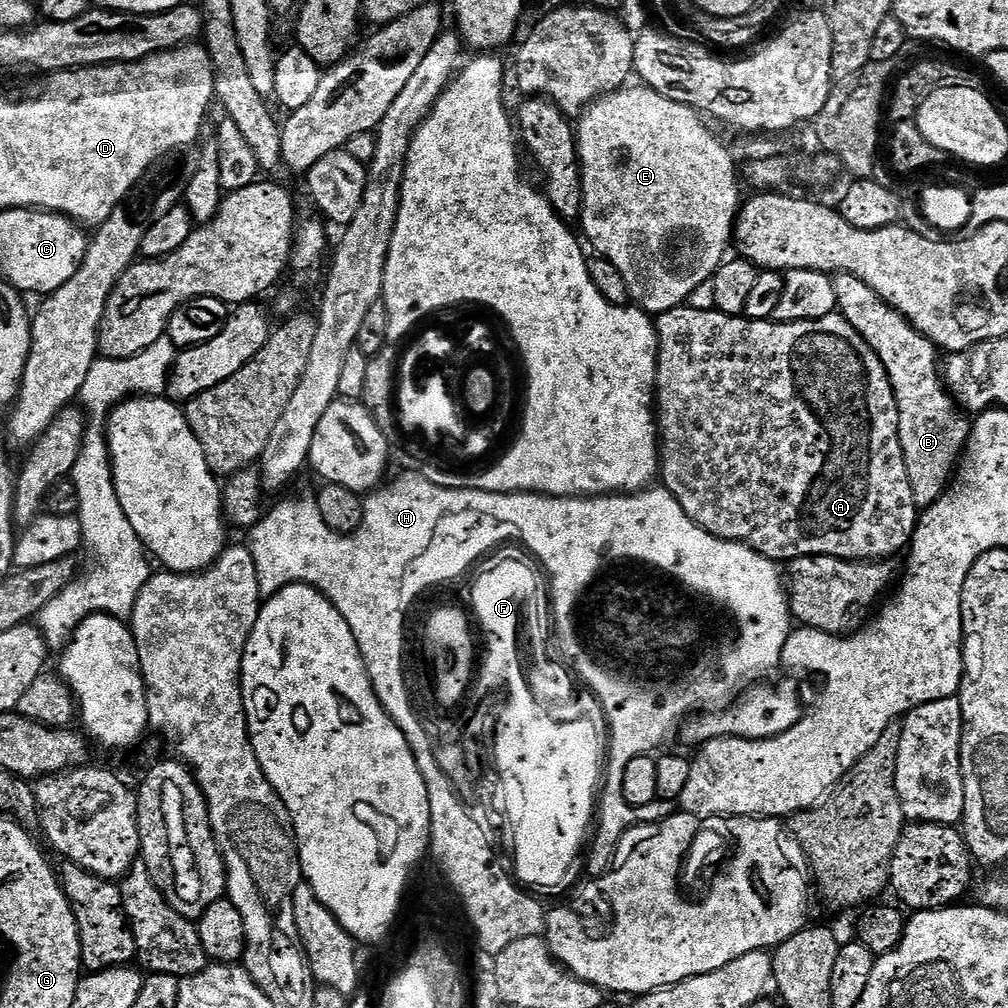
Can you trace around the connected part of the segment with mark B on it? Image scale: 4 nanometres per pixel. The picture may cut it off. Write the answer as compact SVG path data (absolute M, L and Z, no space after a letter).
M841 273L833 277L832 285L839 315L850 322L852 328L878 354L891 378L899 407L899 444L907 463L912 497L918 508L928 507L941 496L951 481L971 436L971 421L963 415L956 417L957 409L951 393L942 383L940 365L936 360L938 350L932 341L913 330L895 308L889 307L861 279Z

